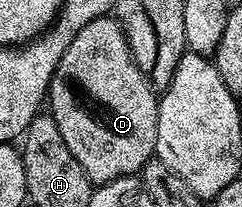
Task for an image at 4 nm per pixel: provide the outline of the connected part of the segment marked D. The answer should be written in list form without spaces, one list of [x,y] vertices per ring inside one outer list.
[[[115,16],[94,19],[94,23],[86,23],[86,27],[74,35],[74,43],[66,47],[66,55],[62,55],[54,71],[46,105],[52,108],[49,109],[50,115],[54,123],[58,123],[58,131],[62,131],[62,139],[66,139],[66,147],[70,147],[74,159],[82,163],[82,171],[86,171],[93,186],[109,185],[119,177],[139,174],[144,164],[153,160],[158,139],[158,93],[136,66],[124,30]]]

